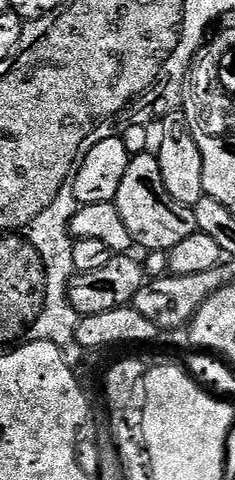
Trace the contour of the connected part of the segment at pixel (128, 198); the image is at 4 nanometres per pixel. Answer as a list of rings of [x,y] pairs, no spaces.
[[[151,151],[133,155],[129,159],[114,203],[118,214],[122,214],[122,222],[126,222],[126,230],[130,230],[133,245],[140,247],[141,244],[152,252],[167,254],[174,246],[178,246],[178,242],[197,232],[193,205],[177,202],[170,190],[166,190],[160,161]]]

